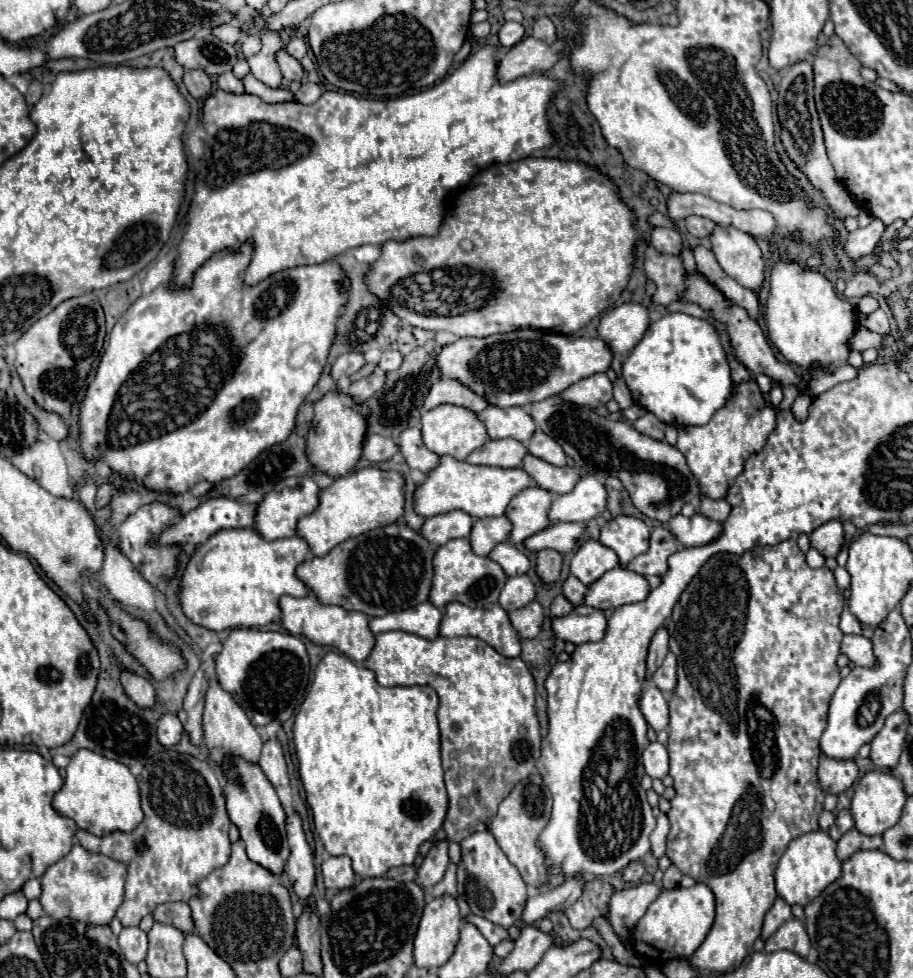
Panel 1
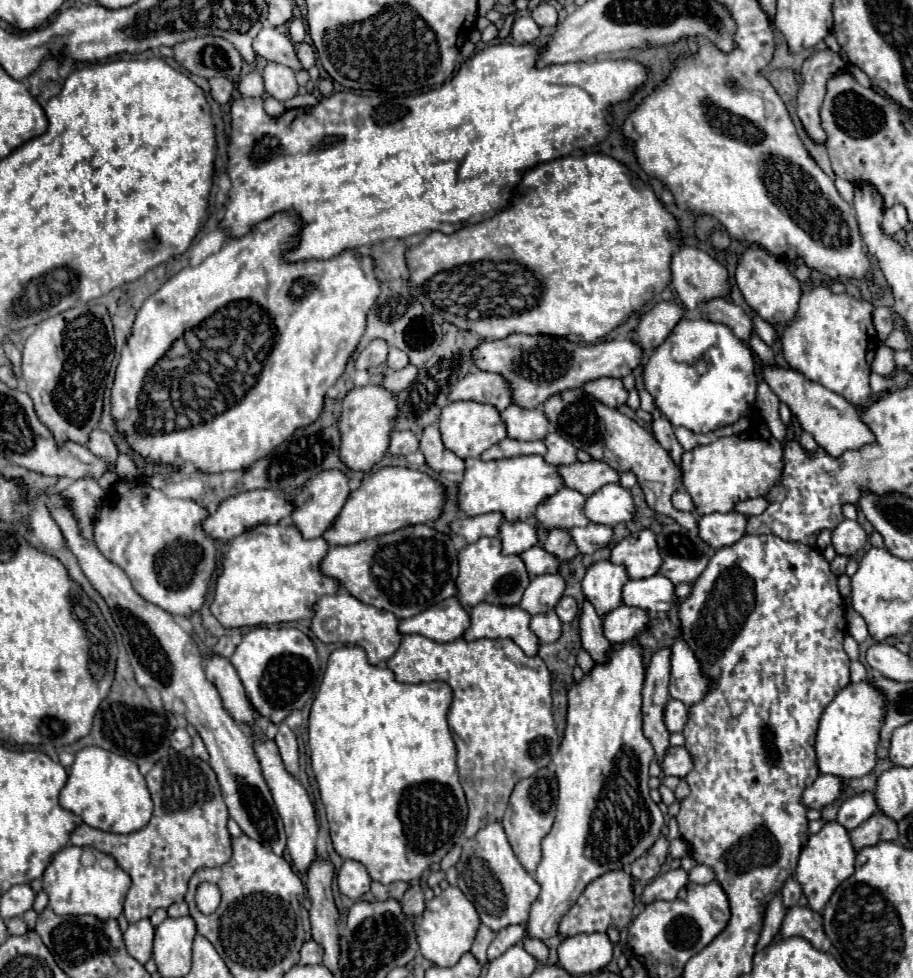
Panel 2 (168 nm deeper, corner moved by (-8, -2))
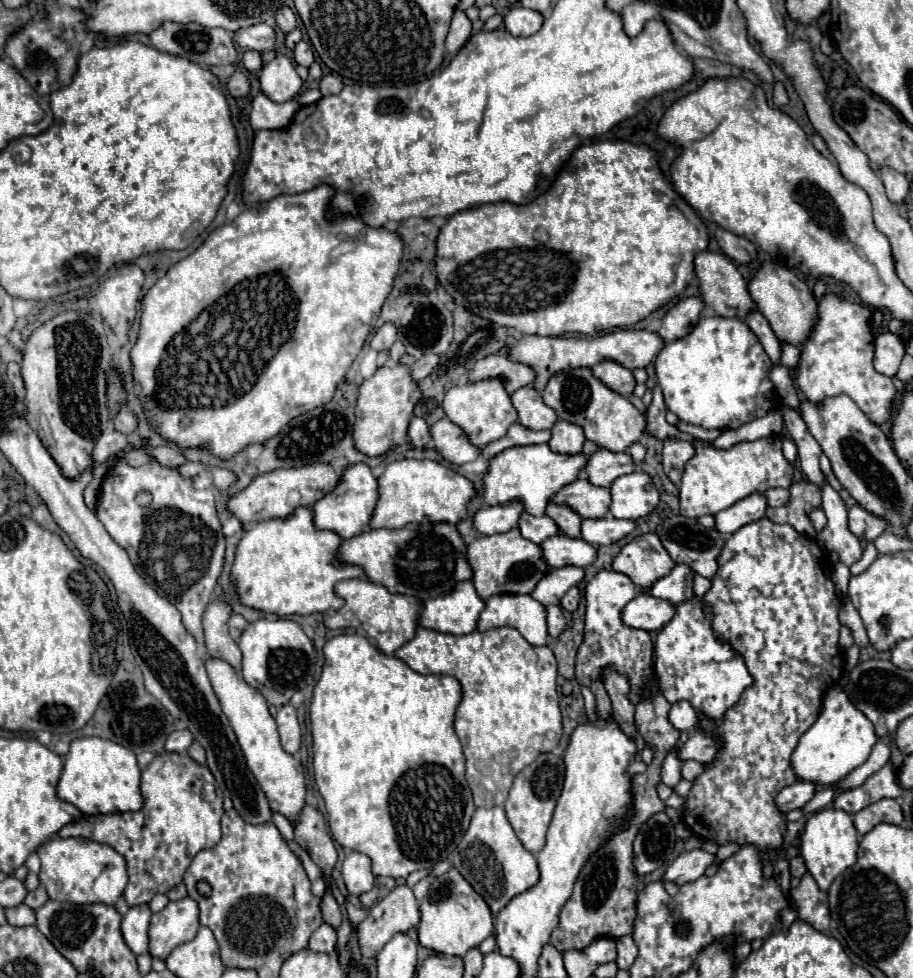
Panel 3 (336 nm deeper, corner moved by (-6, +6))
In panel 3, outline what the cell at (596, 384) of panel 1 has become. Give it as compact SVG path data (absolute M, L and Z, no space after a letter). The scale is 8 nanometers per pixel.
M600 362L592 368L592 374L600 382L604 382L610 390L618 392L620 396L630 396L634 386L636 386L636 380L634 380L632 372L628 368L622 368L616 362Z

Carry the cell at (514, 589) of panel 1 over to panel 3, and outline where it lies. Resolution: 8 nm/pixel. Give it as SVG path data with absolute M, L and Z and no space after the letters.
M564 566L550 570L532 590L532 598L538 600L540 604L560 604L562 596L566 594L568 588L576 586L584 578L584 570L578 566Z

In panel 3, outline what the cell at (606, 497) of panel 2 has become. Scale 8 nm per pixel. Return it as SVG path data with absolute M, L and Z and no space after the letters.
M644 472L620 476L610 484L610 494L610 514L614 518L638 520L642 516L648 516L658 504L658 492L650 476Z

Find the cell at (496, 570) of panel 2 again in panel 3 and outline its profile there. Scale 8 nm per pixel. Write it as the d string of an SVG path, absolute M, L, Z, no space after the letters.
M516 528L502 534L476 538L472 544L468 544L466 558L474 572L474 588L482 600L494 594L530 594L536 582L548 572L548 566L542 560L540 546L524 540Z

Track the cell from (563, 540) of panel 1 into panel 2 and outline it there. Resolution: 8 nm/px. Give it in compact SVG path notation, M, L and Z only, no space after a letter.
M588 524L584 528L572 528L570 534L582 554L594 554L598 548L610 544L614 536L614 528L602 524Z

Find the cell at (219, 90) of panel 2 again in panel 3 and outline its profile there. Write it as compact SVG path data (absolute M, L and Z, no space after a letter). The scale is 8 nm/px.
M234 72L234 74L228 78L226 88L228 88L228 92L230 92L234 98L246 98L246 96L250 94L248 76L242 74L242 72Z

